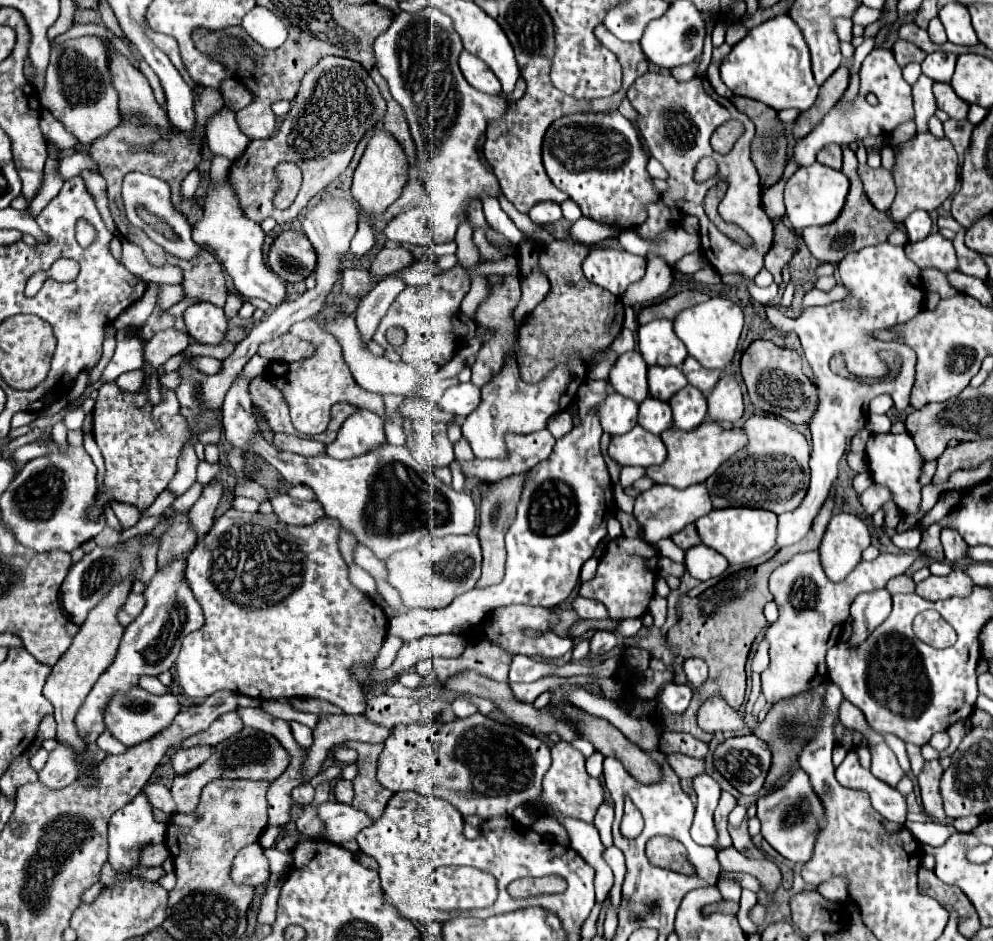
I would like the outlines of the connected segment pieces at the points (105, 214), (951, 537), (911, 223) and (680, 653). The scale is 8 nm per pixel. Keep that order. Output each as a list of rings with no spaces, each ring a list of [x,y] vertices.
[[[81,171],[79,175],[83,177],[87,189],[91,191],[91,195],[93,195],[93,199],[95,199],[95,203],[97,203],[97,209],[99,209],[99,213],[101,213],[107,229],[109,229],[113,235],[117,235],[117,227],[115,227],[115,223],[113,223],[113,219],[111,219],[109,205],[107,205],[107,185],[105,185],[103,177],[97,175],[97,173],[91,173],[91,171]]]
[[[943,529],[941,531],[941,543],[945,549],[945,559],[955,563],[957,559],[967,557],[967,549],[969,545],[963,541],[963,537],[959,537],[959,533],[955,529]]]
[[[917,209],[915,213],[911,213],[905,219],[903,225],[907,229],[909,241],[919,241],[919,239],[927,237],[927,233],[931,233],[931,217],[929,217],[927,211],[921,211],[921,209]]]
[[[835,487],[831,489],[827,501],[823,503],[823,509],[819,511],[819,517],[815,517],[811,525],[811,533],[803,537],[803,541],[785,547],[775,553],[773,559],[769,559],[763,565],[741,569],[737,573],[727,575],[721,579],[717,585],[709,587],[705,593],[699,597],[683,597],[679,603],[679,621],[669,629],[667,633],[667,643],[675,651],[675,661],[673,661],[673,671],[675,677],[681,677],[683,661],[685,657],[701,657],[709,665],[709,679],[703,683],[705,693],[701,695],[701,701],[707,697],[721,693],[725,701],[733,707],[739,709],[745,697],[745,661],[749,655],[749,649],[755,641],[755,637],[767,627],[767,619],[763,615],[765,603],[773,601],[773,595],[767,589],[767,579],[769,575],[783,563],[787,563],[793,555],[803,553],[803,551],[813,551],[819,547],[823,533],[829,525],[831,511],[833,511],[833,499],[835,499]]]

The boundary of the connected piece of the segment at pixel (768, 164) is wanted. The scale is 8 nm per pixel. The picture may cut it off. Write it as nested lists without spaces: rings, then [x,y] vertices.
[[[733,97],[733,105],[737,107],[737,111],[745,113],[747,117],[751,117],[751,121],[757,127],[757,133],[755,133],[755,137],[751,141],[751,161],[757,167],[757,173],[761,177],[761,187],[763,189],[769,189],[769,187],[773,187],[783,177],[785,159],[787,159],[785,125],[777,117],[777,111],[775,109],[759,103],[759,101],[753,101],[753,99],[747,99],[747,97]]]

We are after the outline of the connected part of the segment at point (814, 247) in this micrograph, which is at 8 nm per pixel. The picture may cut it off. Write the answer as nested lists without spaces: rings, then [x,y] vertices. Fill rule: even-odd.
[[[843,145],[843,173],[851,181],[851,191],[849,191],[845,209],[839,215],[839,219],[835,219],[831,225],[825,225],[825,227],[807,227],[801,233],[805,245],[811,251],[811,255],[815,259],[823,261],[823,263],[839,263],[847,253],[859,251],[859,249],[863,249],[867,245],[879,245],[879,243],[887,241],[887,237],[897,229],[897,223],[887,213],[877,211],[867,201],[863,185],[861,185],[861,181],[857,177],[857,157],[855,157],[855,153],[847,145]]]

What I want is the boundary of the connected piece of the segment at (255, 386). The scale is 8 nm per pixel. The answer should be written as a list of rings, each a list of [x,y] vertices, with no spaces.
[[[265,375],[255,377],[251,381],[249,387],[251,399],[255,405],[259,405],[265,411],[267,417],[267,425],[275,431],[275,433],[289,433],[289,435],[299,435],[295,431],[295,427],[291,425],[291,417],[289,417],[289,406],[285,397],[281,395],[279,389],[275,389],[275,385],[271,385],[271,381],[267,381]]]

